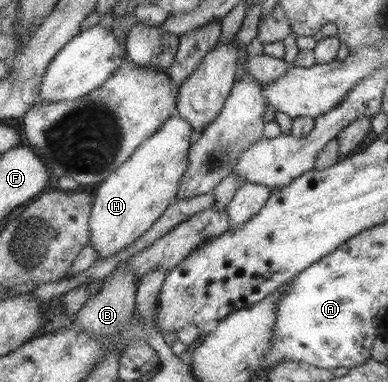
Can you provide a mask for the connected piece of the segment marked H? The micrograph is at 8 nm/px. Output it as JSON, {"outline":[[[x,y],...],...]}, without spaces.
{"outline":[[[171,115],[154,134],[139,143],[129,159],[99,183],[93,194],[89,218],[89,244],[95,248],[98,259],[134,243],[134,239],[147,231],[175,199],[179,180],[187,170],[187,154],[194,133],[186,119]]]}

